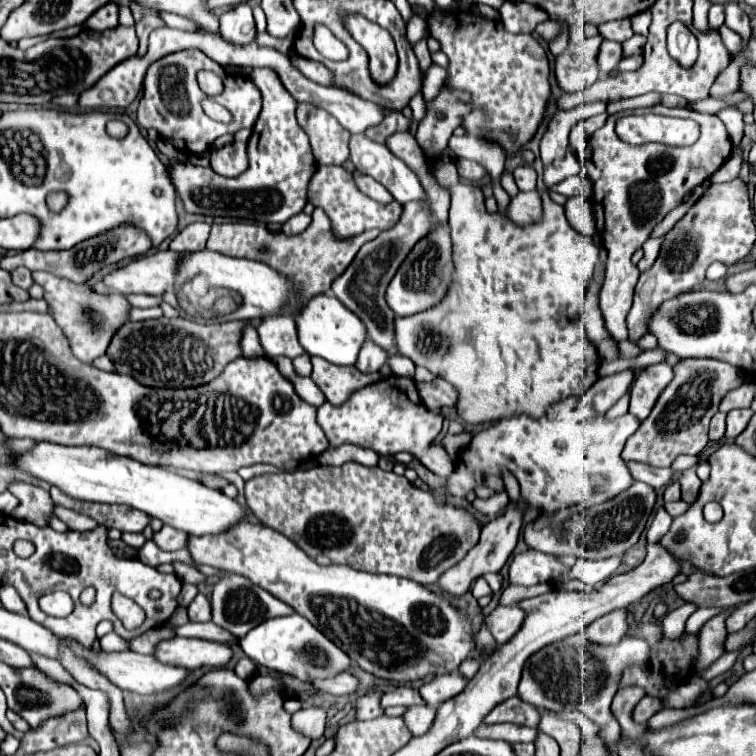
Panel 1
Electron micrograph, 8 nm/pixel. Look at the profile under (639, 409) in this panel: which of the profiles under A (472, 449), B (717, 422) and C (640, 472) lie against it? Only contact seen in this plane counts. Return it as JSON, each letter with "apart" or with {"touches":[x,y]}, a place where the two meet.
{"A":{"touches":[634,415]},"B":"apart","C":"apart"}

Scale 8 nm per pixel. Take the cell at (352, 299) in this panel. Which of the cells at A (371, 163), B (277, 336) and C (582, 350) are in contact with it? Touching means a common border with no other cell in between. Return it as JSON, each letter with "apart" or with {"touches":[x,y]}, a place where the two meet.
{"A":{"touches":[415,171]},"B":"apart","C":{"touches":[440,185]}}

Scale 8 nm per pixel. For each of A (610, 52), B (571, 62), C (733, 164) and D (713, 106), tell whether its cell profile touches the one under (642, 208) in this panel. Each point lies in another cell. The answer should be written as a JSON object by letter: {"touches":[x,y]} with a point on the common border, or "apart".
{"A":"apart","B":"apart","C":{"touches":[719,167]},"D":{"touches":[701,112]}}

